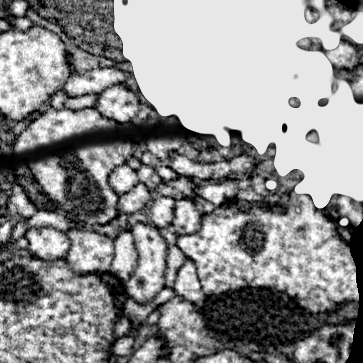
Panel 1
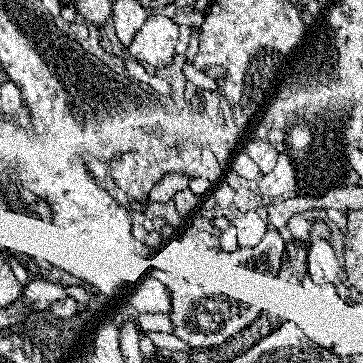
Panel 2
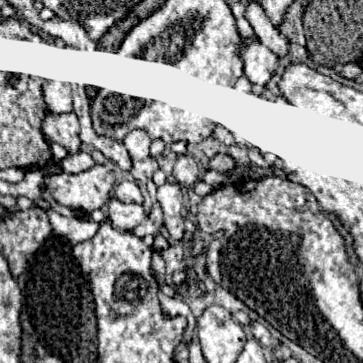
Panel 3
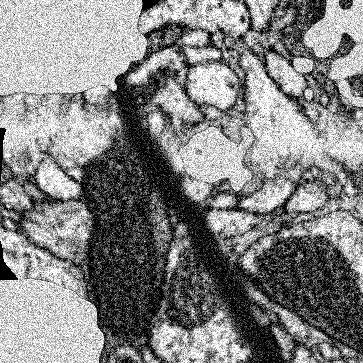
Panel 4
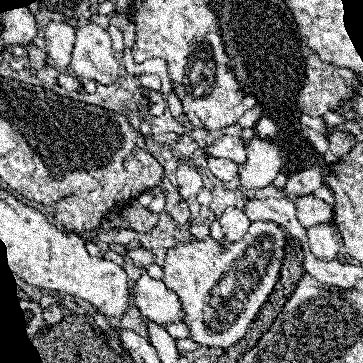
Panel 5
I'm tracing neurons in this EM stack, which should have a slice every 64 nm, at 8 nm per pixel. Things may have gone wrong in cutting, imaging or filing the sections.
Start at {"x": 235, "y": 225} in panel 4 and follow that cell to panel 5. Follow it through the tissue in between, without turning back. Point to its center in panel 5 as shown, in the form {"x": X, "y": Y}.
{"x": 47, "y": 148}

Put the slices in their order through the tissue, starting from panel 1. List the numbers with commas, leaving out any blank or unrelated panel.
1, 3, 5, 2, 4

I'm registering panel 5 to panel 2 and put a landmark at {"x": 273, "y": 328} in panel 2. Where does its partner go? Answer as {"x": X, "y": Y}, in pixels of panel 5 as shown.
{"x": 289, "y": 288}

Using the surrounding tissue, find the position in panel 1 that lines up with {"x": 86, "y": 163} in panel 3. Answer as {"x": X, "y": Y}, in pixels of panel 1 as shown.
{"x": 124, "y": 241}

